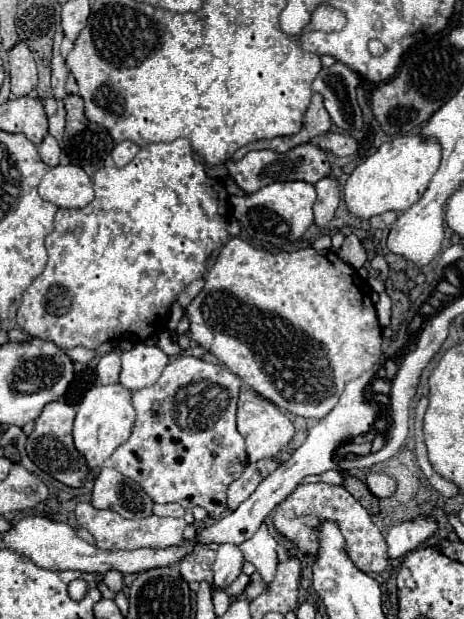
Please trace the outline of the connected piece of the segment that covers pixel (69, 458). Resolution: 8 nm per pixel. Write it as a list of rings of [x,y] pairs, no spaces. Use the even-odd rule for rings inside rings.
[[[65,399],[47,403],[43,413],[35,421],[33,433],[27,437],[27,455],[29,459],[53,479],[69,485],[69,487],[83,487],[85,481],[93,481],[97,471],[93,471],[85,457],[77,453],[73,445],[73,417],[76,416],[77,406],[69,404]]]

